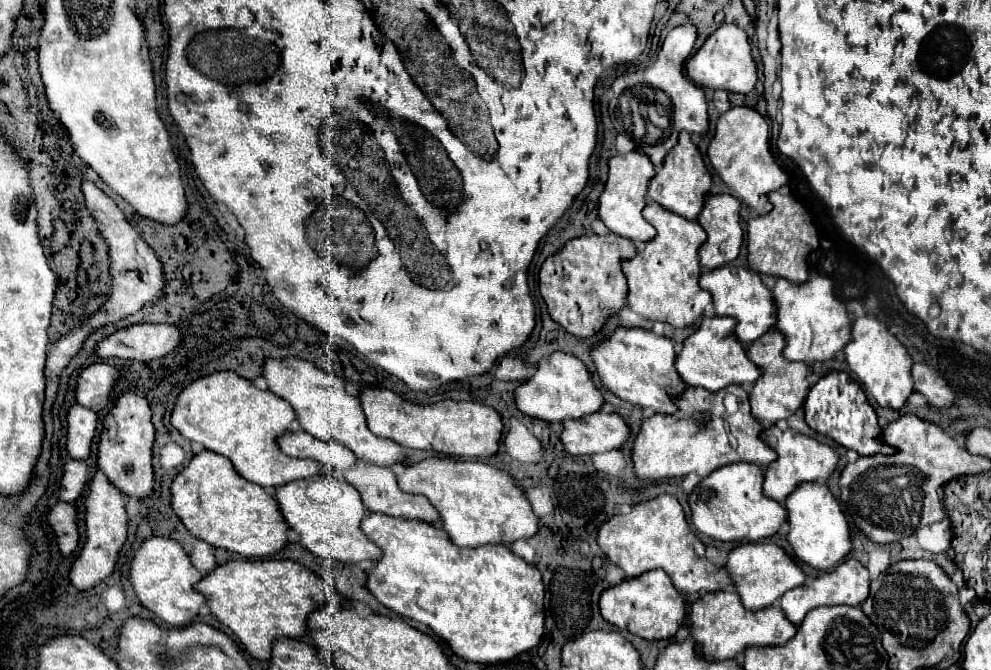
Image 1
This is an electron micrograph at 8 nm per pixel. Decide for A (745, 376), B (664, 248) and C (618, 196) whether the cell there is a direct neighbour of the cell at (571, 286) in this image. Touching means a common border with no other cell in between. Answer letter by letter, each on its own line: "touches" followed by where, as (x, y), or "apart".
A: apart
B: touches (625, 276)
C: touches (624, 237)

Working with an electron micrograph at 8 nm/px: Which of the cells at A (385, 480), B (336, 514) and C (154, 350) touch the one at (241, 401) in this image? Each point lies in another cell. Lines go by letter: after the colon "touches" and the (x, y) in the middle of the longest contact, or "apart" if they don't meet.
A: touches (291, 455)
B: touches (298, 479)
C: apart

